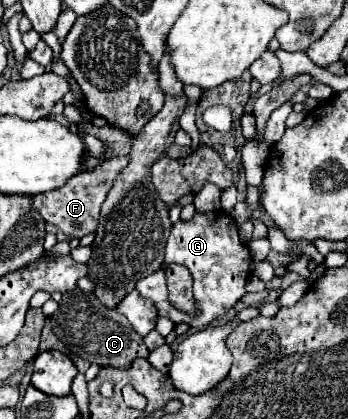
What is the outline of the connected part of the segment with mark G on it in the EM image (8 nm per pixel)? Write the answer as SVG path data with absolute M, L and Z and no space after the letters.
M212 211L212 213L196 213L192 221L176 221L170 233L170 239L166 243L166 263L180 263L186 265L194 277L194 299L196 307L200 309L200 315L188 315L184 311L178 311L170 305L168 301L168 291L166 291L166 275L164 271L156 271L136 283L136 289L140 295L146 299L152 299L160 311L160 317L168 317L174 323L186 323L194 329L204 327L220 317L224 317L246 293L244 285L250 275L250 265L252 265L252 255L240 243L238 237L238 227L230 219L228 213L222 211Z

